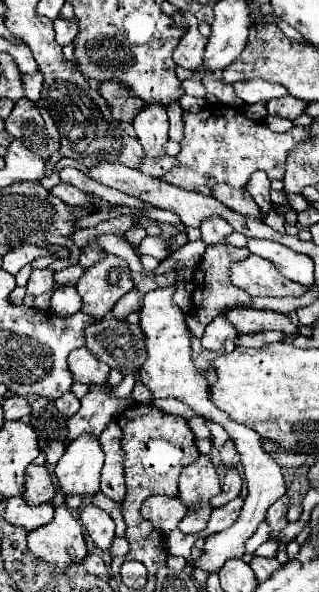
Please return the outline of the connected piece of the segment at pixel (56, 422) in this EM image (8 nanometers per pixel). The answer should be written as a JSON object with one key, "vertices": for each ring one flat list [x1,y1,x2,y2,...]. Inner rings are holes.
{"vertices":[[28,395,32,413,30,413,30,423,36,427,40,435,40,449,46,455,46,465,56,465,58,459,66,451,64,435,66,435,66,419,56,413,56,407,52,399,44,399,40,395]]}

